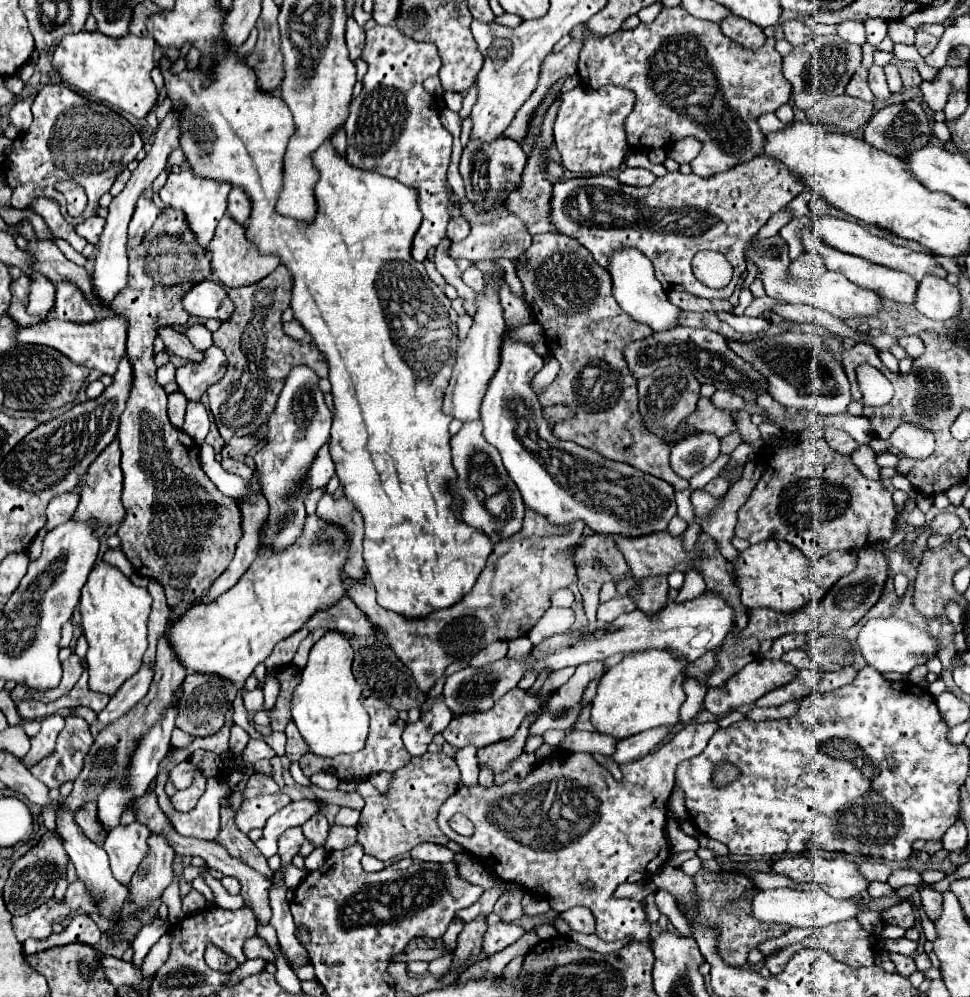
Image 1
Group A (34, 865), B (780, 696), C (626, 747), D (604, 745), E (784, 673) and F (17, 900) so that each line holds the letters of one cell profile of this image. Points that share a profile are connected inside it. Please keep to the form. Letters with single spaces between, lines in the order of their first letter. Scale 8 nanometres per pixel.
A F
B
C
D
E

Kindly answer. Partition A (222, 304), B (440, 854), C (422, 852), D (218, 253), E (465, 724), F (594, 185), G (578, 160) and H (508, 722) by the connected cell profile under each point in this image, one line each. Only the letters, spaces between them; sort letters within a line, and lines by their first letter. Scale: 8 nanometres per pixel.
A
B C
D
E H
F
G

